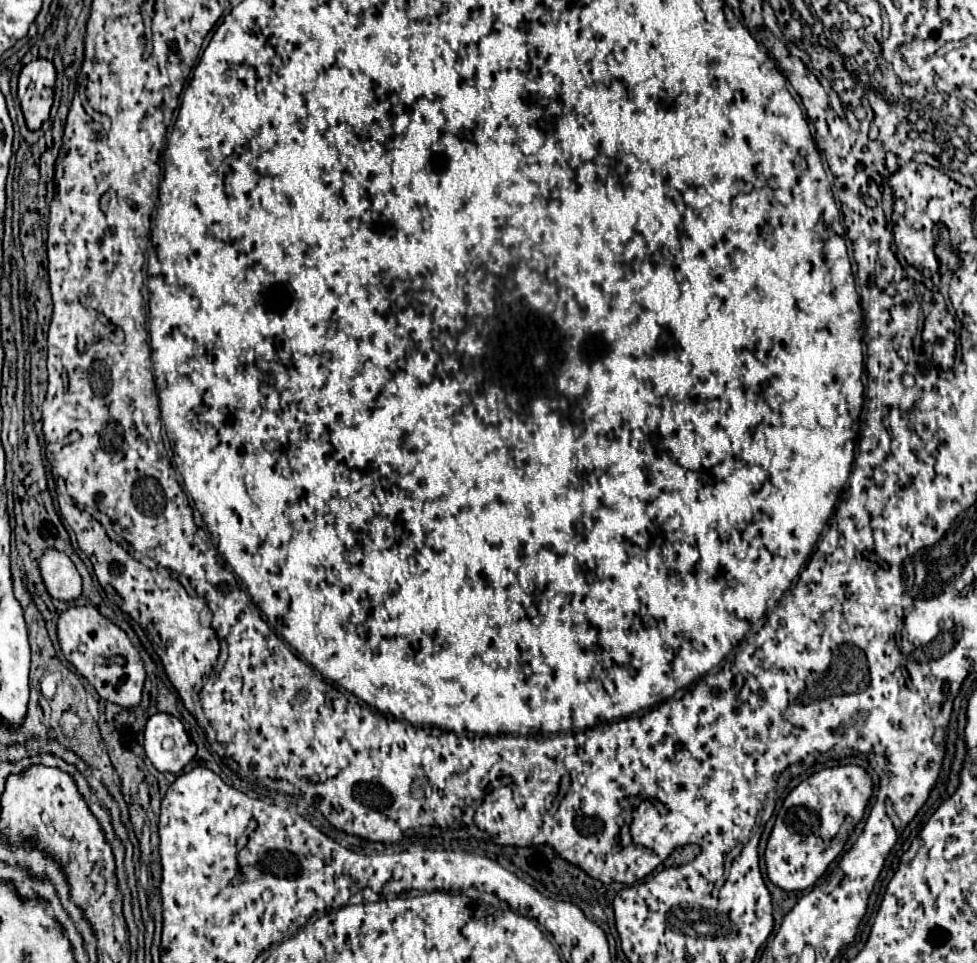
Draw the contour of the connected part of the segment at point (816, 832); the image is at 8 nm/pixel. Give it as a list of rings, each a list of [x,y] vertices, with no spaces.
[[[839,765],[813,773],[801,781],[783,801],[765,849],[767,877],[783,891],[803,891],[827,871],[829,863],[843,851],[843,845],[865,813],[873,783],[859,765]]]

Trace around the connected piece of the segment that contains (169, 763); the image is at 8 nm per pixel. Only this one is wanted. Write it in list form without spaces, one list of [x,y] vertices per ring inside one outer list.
[[[155,713],[145,725],[145,755],[157,771],[181,773],[195,757],[197,747],[191,743],[183,723],[167,713]]]

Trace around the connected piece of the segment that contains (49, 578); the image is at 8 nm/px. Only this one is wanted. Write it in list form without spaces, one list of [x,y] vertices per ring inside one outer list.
[[[47,549],[39,561],[39,571],[51,597],[59,601],[73,601],[81,595],[81,577],[65,553]]]

